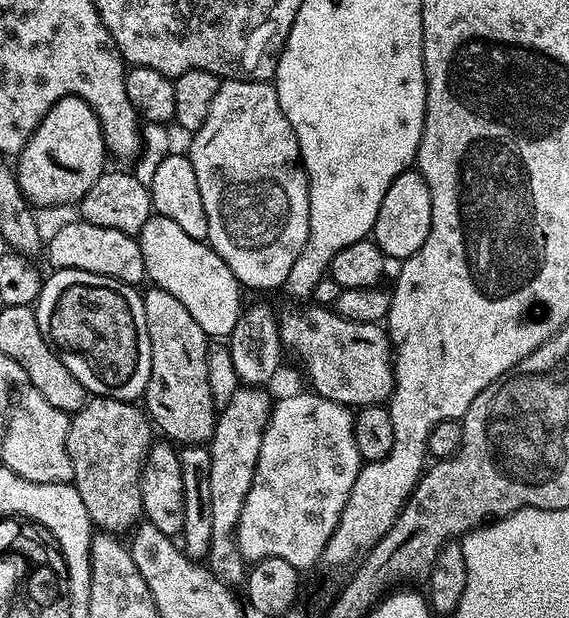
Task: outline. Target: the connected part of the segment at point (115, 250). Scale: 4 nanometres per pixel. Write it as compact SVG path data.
M83 219L68 221L52 238L46 241L46 257L53 270L77 269L90 271L94 275L106 275L133 287L146 281L146 264L137 238L130 233L114 231L114 227L98 227Z

